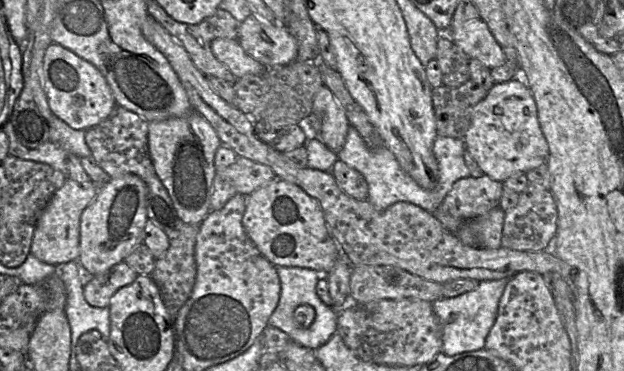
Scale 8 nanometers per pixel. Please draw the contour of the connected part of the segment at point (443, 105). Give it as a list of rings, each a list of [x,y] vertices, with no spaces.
[[[470,59],[470,77],[462,85],[448,87],[441,85],[432,90],[432,103],[438,136],[463,139],[471,121],[471,116],[476,105],[486,96],[496,84],[491,76],[491,69],[478,59]]]

